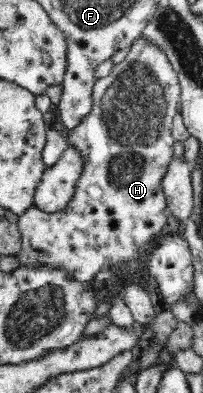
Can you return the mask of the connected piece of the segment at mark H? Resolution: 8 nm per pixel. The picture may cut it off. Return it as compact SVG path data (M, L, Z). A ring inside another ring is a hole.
M144 33L140 34L139 37L136 37L132 41L128 56L123 61L120 61L120 63L114 65L112 71L110 71L110 75L108 77L100 77L100 79L95 81L93 87L93 111L83 119L83 122L76 127L69 137L69 141L77 145L78 149L80 149L87 159L86 173L82 177L82 183L80 183L80 187L75 195L75 200L69 205L67 212L62 212L61 214L47 214L40 211L34 205L19 217L19 228L23 239L18 254L22 265L34 265L34 261L49 263L49 265L54 265L55 263L55 265L59 265L62 269L67 269L71 275L75 275L78 279L88 281L96 273L100 273L104 269L109 269L112 265L130 265L130 263L138 265L138 263L142 263L146 259L146 255L151 255L151 251L154 249L154 243L160 237L158 233L162 233L164 227L168 225L168 214L170 213L166 213L166 209L169 209L169 207L168 203L166 203L167 199L162 185L170 163L174 159L174 141L176 139L171 129L174 115L179 113L178 107L180 107L180 100L181 87L179 76L174 70L170 58L168 58L168 53L164 52L156 42L152 42L148 38L148 35Z

